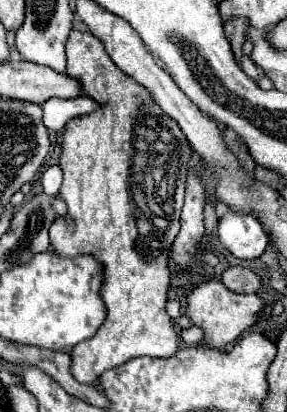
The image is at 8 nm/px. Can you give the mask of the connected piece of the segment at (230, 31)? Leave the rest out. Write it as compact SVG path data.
M234 17L234 19L228 19L224 23L224 33L232 45L236 59L240 59L240 51L242 51L242 45L246 41L246 33L248 33L246 27L248 27L248 19L244 19L244 17Z

